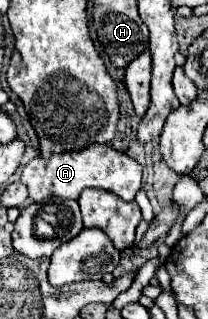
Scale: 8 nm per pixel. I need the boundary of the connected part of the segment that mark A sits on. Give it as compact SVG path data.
M89 145L81 151L53 153L49 159L45 159L41 155L33 157L21 169L19 181L27 185L29 197L37 203L47 197L77 199L85 187L101 187L105 191L119 195L125 201L131 201L131 199L135 199L135 195L141 187L141 169L143 167L133 157L129 157L121 151L115 151L111 145Z

